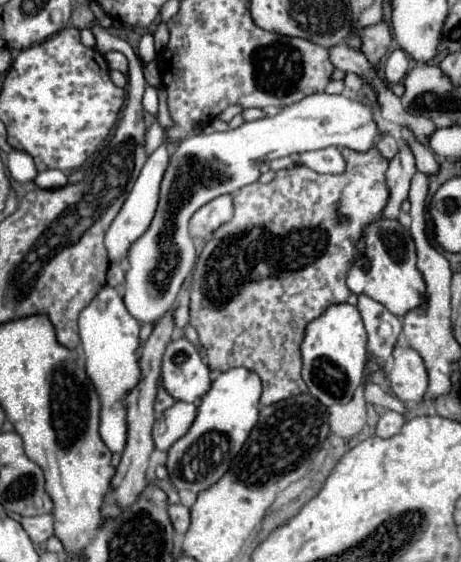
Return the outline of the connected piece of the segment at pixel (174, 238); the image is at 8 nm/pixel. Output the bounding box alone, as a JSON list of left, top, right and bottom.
[123,93,379,323]

